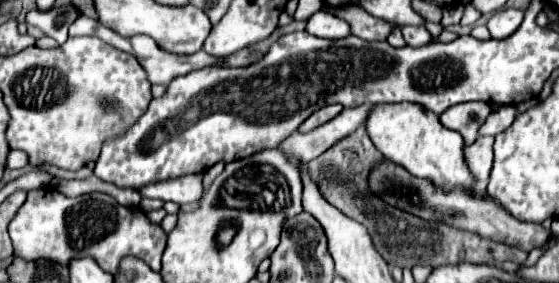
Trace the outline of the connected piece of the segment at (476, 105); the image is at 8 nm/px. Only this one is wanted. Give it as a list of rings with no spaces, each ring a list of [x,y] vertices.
[[[464,102],[458,106],[450,106],[444,114],[440,114],[440,122],[462,134],[466,146],[474,144],[478,138],[478,128],[492,114],[492,106],[486,102]]]

